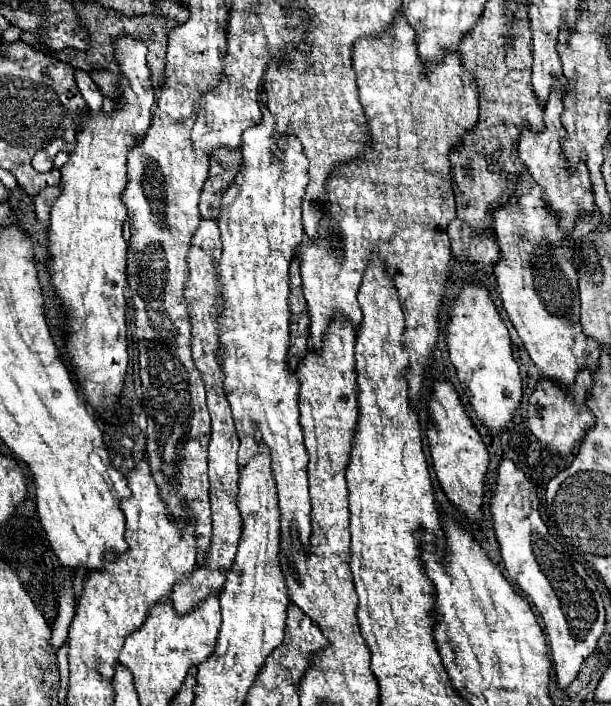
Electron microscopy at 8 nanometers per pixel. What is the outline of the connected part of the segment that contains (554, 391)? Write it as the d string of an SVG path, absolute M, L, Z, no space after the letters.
M582 369L572 387L560 387L556 381L552 379L538 379L536 389L530 395L530 407L528 407L528 425L530 431L536 435L536 439L540 441L542 447L546 447L548 451L556 453L556 455L570 455L580 439L582 433L586 433L592 425L594 425L594 415L592 411L586 407L586 395L590 389L590 381L592 381L592 373L588 373L586 369Z

